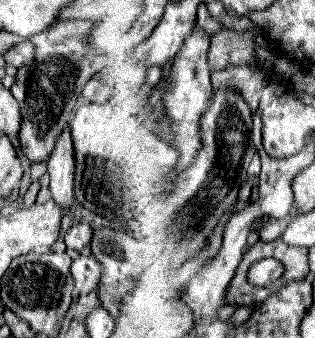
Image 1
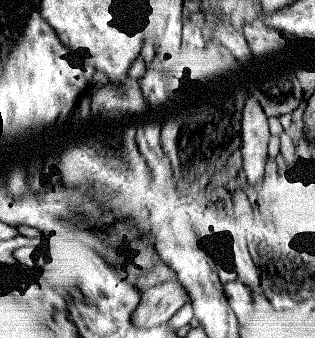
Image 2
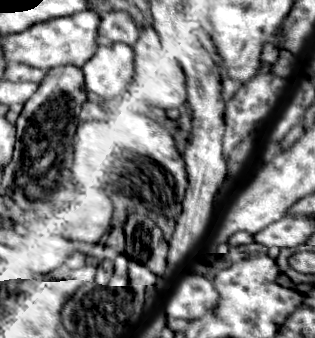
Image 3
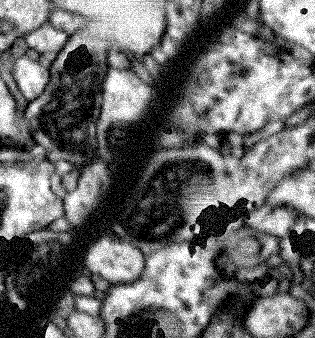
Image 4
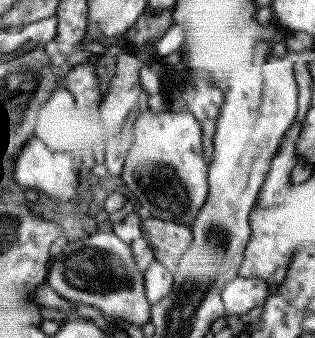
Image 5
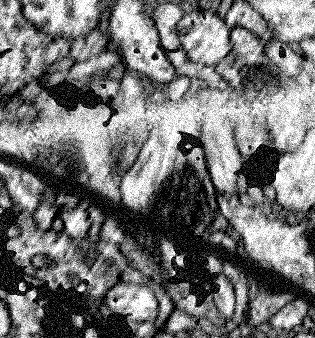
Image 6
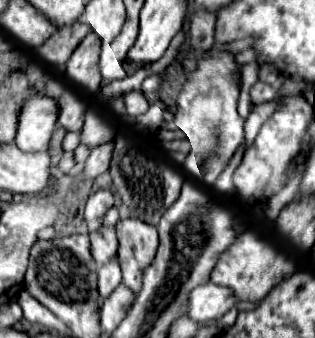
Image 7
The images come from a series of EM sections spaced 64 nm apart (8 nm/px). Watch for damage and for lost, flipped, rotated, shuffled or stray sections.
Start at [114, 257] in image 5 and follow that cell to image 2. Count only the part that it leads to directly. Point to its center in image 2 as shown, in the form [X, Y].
[288, 274]

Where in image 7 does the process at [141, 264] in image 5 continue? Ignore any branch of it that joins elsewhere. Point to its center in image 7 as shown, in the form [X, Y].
[109, 277]

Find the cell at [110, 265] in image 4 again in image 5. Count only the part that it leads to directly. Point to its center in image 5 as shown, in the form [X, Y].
[242, 294]

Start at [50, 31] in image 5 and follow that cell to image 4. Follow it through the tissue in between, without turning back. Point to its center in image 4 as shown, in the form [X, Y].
[45, 39]

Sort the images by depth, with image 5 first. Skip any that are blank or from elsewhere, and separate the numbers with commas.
5, 7, 6, 1, 2, 3, 4

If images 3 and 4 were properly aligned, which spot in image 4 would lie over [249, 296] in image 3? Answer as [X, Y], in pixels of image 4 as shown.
[183, 275]

